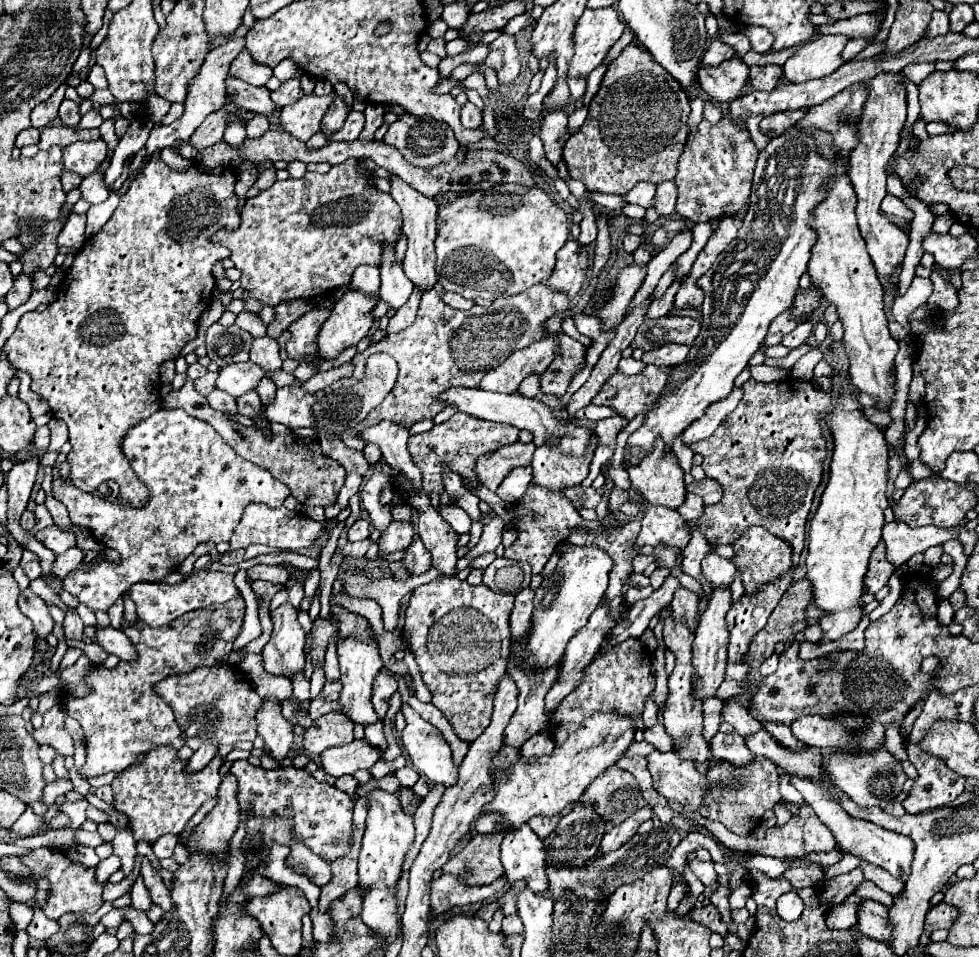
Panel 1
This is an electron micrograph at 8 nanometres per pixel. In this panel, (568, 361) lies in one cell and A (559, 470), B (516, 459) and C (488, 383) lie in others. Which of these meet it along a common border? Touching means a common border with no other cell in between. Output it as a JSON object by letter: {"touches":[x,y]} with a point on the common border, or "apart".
{"A":"apart","B":"apart","C":{"touches":[556,355]}}

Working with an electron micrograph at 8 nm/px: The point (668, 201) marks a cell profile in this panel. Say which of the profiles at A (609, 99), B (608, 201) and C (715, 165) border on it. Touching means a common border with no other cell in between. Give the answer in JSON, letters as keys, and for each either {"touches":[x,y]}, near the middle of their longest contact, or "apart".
{"A":{"touches":[663,181]},"B":"apart","C":{"touches":[677,195]}}

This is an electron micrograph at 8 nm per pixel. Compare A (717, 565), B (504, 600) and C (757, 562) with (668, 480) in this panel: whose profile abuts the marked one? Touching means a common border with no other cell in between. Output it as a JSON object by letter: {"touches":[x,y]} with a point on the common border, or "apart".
{"A":"apart","B":"apart","C":"apart"}

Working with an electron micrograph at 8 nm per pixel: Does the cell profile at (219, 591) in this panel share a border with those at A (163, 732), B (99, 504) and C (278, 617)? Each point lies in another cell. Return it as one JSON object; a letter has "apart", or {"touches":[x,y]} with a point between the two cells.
{"A":{"touches":[186,613]},"B":{"touches":[141,580]},"C":"apart"}

